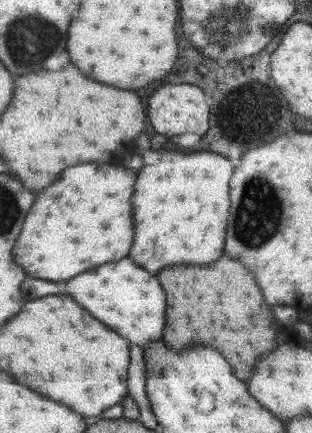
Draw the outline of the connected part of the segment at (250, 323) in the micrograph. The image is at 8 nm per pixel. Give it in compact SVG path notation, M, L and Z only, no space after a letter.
M220 257L220 261L206 267L170 267L158 275L160 287L166 293L166 325L161 339L166 348L174 352L184 347L204 345L218 349L218 353L234 369L234 377L246 383L252 377L252 365L258 355L276 348L276 321L262 301L260 289L248 269L242 263Z

